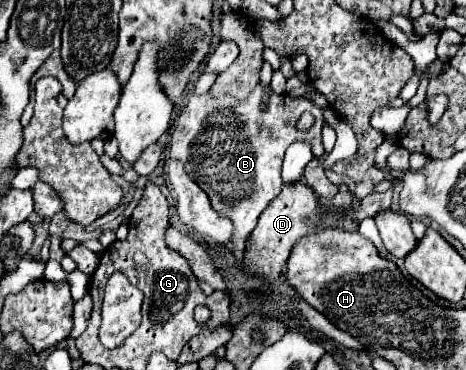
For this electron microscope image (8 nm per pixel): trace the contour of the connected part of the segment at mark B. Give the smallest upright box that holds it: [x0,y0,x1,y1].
[170,83,326,261]

